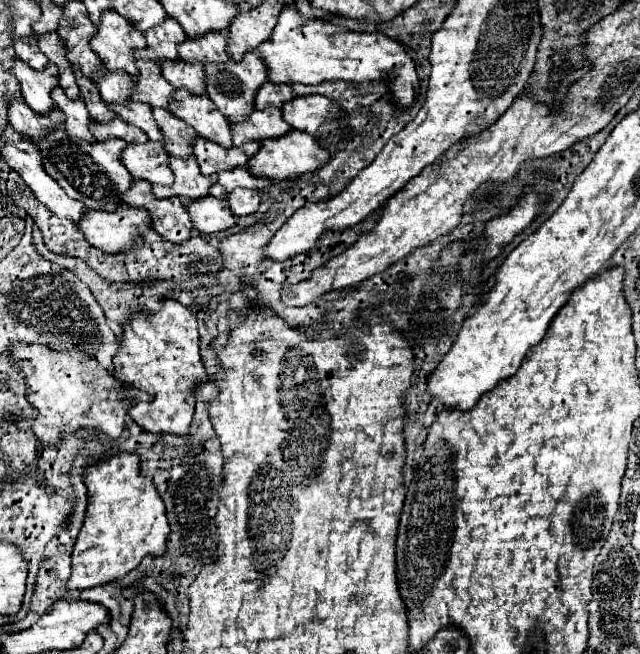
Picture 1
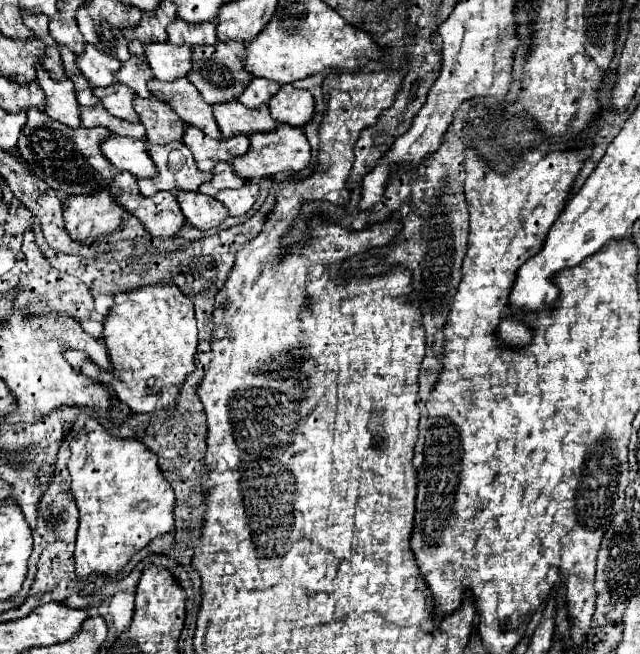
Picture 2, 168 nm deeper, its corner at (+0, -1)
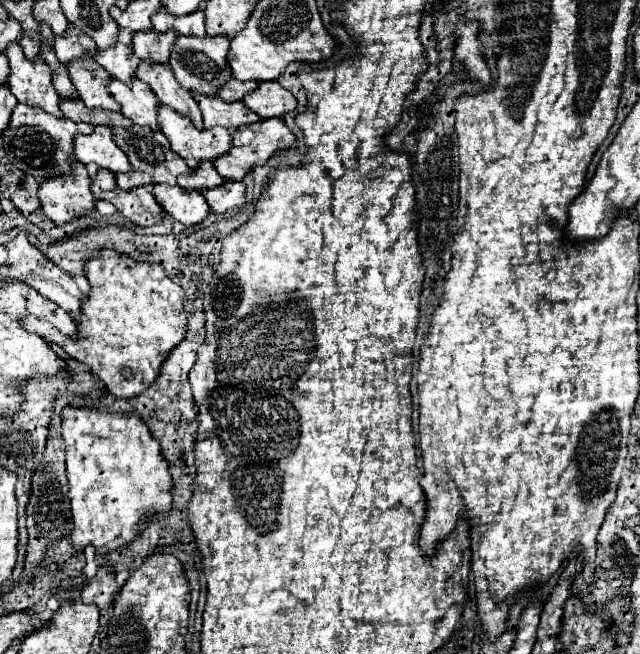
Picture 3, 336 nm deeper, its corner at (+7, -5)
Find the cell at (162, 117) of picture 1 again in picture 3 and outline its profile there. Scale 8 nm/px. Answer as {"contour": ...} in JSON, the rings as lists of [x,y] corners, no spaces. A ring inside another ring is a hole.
{"contour":[[[134,77],[132,83],[126,85],[122,81],[112,79],[112,83],[108,85],[108,91],[116,99],[116,103],[120,105],[122,115],[132,119],[132,123],[148,125],[152,129],[160,129],[158,127],[160,101],[152,93],[152,89],[148,89],[148,85],[144,85],[144,81]]]}

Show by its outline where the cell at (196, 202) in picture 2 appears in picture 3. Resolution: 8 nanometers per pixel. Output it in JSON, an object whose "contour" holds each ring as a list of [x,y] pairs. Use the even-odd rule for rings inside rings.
{"contour":[[[154,185],[152,195],[164,213],[188,227],[202,223],[210,213],[210,207],[202,193],[194,189],[182,189],[178,185]]]}

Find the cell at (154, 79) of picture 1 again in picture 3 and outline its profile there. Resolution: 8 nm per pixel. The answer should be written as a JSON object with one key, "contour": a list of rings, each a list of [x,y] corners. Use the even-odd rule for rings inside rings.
{"contour":[[[120,29],[118,33],[118,41],[116,45],[112,45],[112,49],[104,49],[104,51],[96,51],[92,55],[96,59],[96,63],[100,63],[112,77],[130,83],[134,77],[134,71],[138,67],[138,57],[132,53],[132,33],[128,33],[128,29]]]}

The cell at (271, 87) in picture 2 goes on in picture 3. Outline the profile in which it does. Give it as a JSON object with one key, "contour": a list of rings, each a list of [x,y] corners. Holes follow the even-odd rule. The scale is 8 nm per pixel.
{"contour":[[[230,79],[226,85],[220,87],[220,93],[216,93],[220,99],[232,103],[232,101],[242,101],[242,97],[258,87],[258,81],[236,81]]]}

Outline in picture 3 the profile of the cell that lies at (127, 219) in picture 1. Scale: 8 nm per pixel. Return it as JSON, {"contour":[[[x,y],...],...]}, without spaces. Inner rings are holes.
{"contour":[[[72,159],[72,173],[68,177],[50,177],[40,183],[38,199],[42,211],[56,225],[64,225],[76,217],[90,217],[96,201],[90,183],[86,167]]]}

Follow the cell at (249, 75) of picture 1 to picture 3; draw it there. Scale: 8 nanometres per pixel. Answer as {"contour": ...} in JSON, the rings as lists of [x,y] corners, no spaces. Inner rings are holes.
{"contour":[[[178,37],[172,45],[170,67],[178,79],[178,83],[188,91],[198,91],[204,95],[216,95],[216,91],[232,79],[232,73],[226,63],[226,53],[230,47],[228,37]]]}

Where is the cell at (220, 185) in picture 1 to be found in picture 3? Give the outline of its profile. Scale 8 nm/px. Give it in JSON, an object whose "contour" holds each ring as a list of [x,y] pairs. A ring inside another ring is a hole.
{"contour":[[[202,161],[190,175],[184,175],[184,177],[178,179],[180,187],[196,189],[196,191],[214,189],[214,187],[220,187],[222,183],[224,183],[224,179],[218,175],[212,161]]]}

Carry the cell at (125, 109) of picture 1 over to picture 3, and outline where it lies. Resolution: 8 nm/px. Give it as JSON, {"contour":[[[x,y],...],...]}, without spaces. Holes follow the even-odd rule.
{"contour":[[[80,57],[80,61],[70,61],[66,69],[76,91],[80,93],[80,99],[86,103],[86,107],[90,109],[102,107],[110,111],[120,111],[118,103],[106,89],[110,83],[108,81],[110,73],[106,73],[104,67],[96,65],[92,57]]]}

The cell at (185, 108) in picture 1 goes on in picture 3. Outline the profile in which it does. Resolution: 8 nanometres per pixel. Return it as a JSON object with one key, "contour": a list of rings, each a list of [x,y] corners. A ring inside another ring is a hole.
{"contour":[[[140,61],[136,67],[136,77],[150,85],[160,103],[176,109],[182,115],[188,115],[192,123],[202,129],[200,109],[190,91],[186,91],[174,77],[168,65],[154,65],[154,61]]]}

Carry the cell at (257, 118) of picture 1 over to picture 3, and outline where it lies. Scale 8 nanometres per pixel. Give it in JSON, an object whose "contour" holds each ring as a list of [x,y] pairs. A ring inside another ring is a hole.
{"contour":[[[192,93],[192,95],[200,105],[200,111],[204,117],[204,129],[212,129],[216,125],[222,125],[226,129],[236,129],[240,125],[260,121],[260,117],[254,111],[246,109],[242,101],[226,103],[216,95],[212,95],[212,97],[204,97],[200,93]]]}

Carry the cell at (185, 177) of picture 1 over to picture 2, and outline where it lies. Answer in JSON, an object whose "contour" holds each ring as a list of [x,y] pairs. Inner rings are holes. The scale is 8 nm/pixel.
{"contour":[[[149,143],[147,149],[159,173],[153,179],[139,181],[139,191],[143,195],[155,195],[157,191],[199,191],[199,185],[211,179],[211,173],[197,169],[191,151],[183,143]]]}

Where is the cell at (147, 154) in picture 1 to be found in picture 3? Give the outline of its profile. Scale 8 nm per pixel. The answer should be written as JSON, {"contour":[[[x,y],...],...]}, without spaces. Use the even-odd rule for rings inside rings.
{"contour":[[[96,125],[90,135],[78,133],[74,137],[74,155],[82,163],[96,163],[98,167],[110,169],[112,173],[128,173],[132,165],[124,151],[112,139],[112,131],[106,125]]]}

